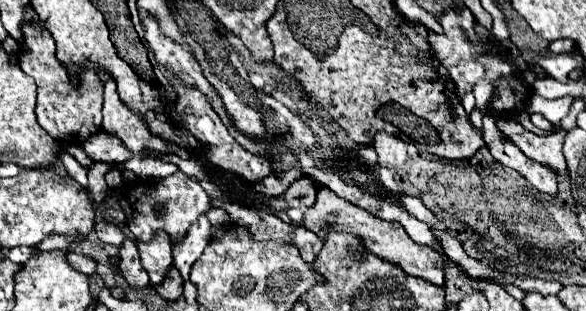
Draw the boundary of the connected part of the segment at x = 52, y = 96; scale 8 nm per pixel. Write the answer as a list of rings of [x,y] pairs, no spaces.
[[[23,24],[23,40],[27,52],[19,54],[19,66],[37,84],[37,120],[39,124],[65,144],[83,144],[93,134],[101,132],[101,108],[103,108],[103,82],[95,72],[83,74],[83,84],[75,88],[63,72],[63,64],[55,60],[55,40],[39,24]]]

